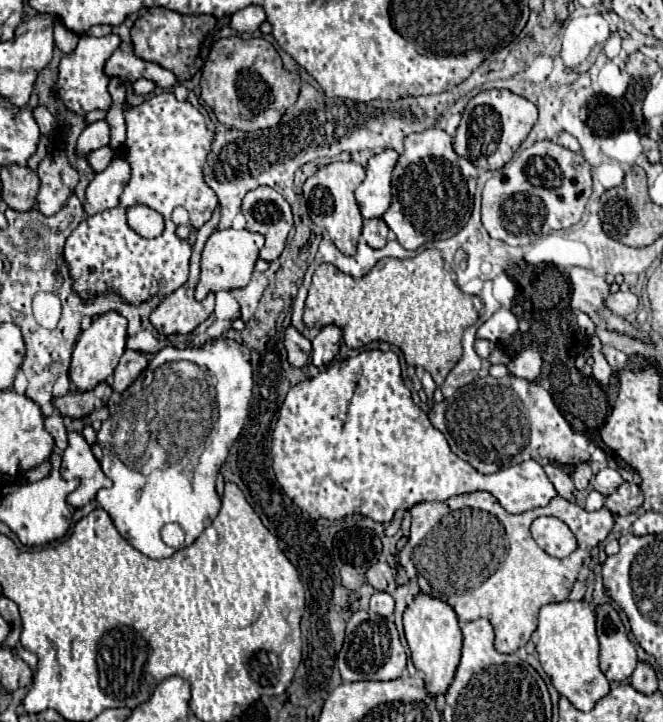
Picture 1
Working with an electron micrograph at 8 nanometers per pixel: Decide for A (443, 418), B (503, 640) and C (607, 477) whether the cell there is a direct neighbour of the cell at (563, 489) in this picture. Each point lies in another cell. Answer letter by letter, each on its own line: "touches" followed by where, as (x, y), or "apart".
A: touches (564, 470)
B: touches (566, 498)
C: apart

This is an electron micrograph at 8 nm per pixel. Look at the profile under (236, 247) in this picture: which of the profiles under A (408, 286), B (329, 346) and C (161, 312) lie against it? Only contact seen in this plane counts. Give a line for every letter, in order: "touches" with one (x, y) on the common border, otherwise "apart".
A: apart
B: apart
C: touches (200, 270)

